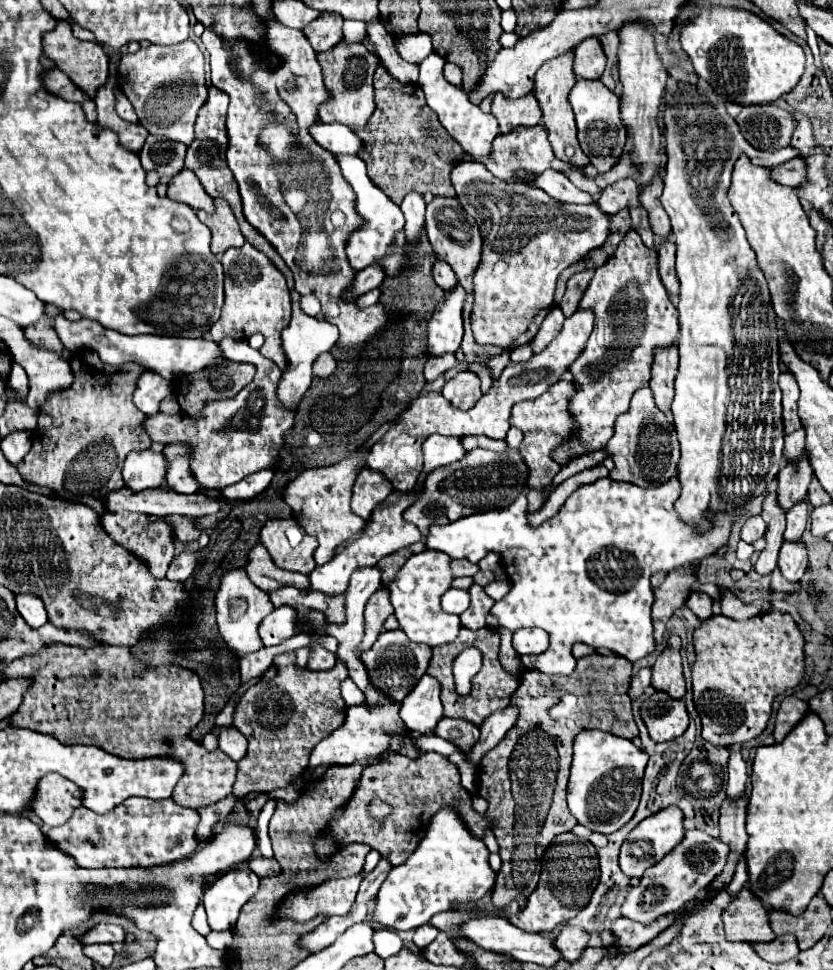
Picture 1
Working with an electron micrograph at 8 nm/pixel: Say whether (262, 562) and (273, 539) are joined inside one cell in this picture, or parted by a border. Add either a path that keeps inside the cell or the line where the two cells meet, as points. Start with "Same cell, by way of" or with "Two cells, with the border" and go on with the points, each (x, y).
Two cells, with the border (259, 542), (266, 547), (270, 557), (272, 557), (272, 561), (280, 569), (303, 573), (308, 576)

